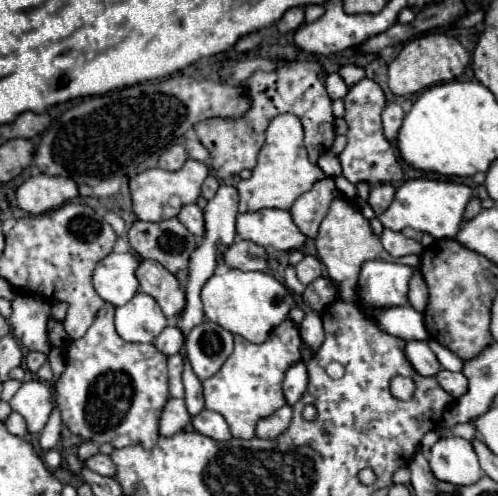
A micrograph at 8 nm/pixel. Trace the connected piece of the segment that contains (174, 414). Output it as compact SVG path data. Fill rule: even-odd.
M169 398L163 412L161 412L161 422L159 422L159 434L161 436L173 436L181 430L185 430L191 422L191 414L185 408L183 400Z

